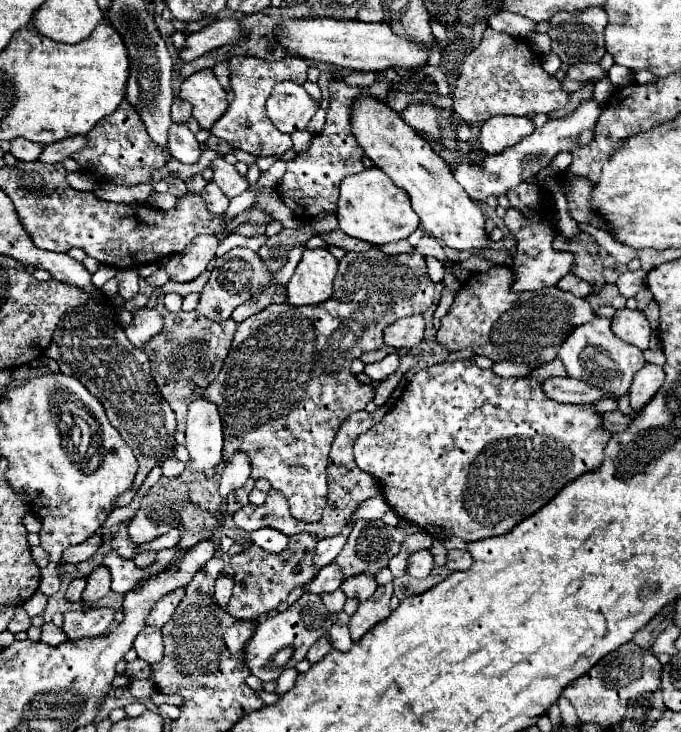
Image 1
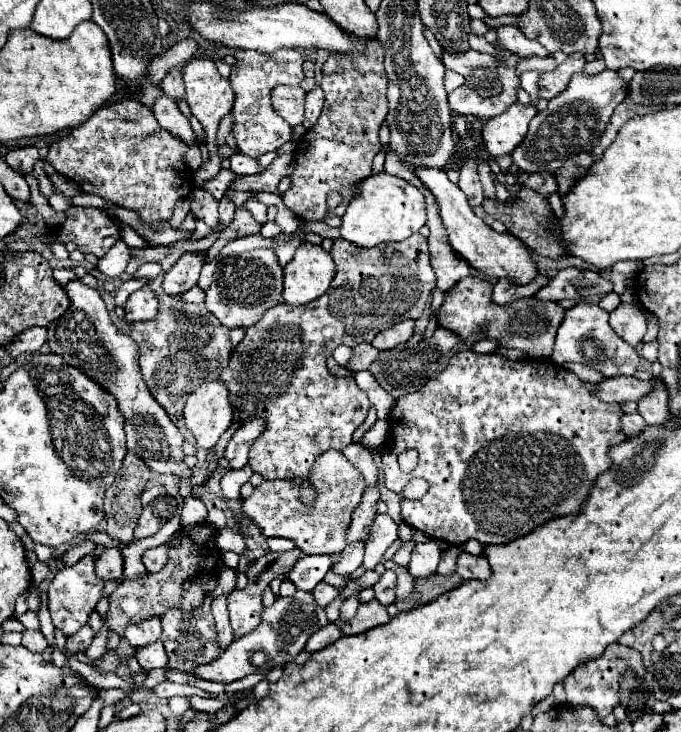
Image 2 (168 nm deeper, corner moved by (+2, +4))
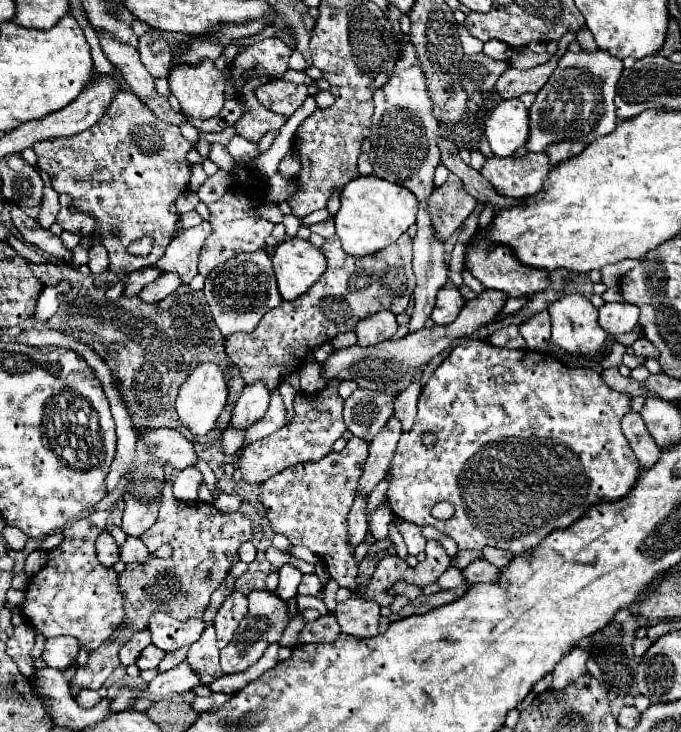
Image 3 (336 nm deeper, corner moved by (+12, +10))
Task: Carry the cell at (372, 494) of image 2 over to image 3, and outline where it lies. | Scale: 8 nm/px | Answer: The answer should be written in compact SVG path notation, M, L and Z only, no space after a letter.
M392 416L388 424L374 436L362 476L358 480L358 494L368 496L368 492L372 492L372 488L376 488L376 484L386 476L400 434L402 434L400 420Z

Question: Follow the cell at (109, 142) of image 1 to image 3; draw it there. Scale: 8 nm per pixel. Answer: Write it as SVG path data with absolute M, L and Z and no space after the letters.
M118 92L110 104L110 108L104 112L100 122L96 122L92 128L58 140L46 140L32 146L38 156L38 168L48 172L52 176L52 186L58 194L66 192L72 196L72 204L88 212L96 218L96 234L102 234L102 244L110 252L110 266L124 266L134 256L126 254L128 244L134 240L140 240L144 236L150 236L154 240L152 252L146 258L136 256L136 268L152 266L166 250L168 242L172 240L174 222L176 216L172 216L170 206L176 202L176 198L186 190L190 180L190 164L186 160L186 152L194 148L182 134L178 126L166 124L158 120L152 110L140 102L132 92Z

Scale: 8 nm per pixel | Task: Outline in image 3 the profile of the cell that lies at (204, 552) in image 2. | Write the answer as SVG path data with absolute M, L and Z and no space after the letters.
M168 482L164 486L156 524L140 538L146 546L150 546L150 550L158 550L160 546L168 544L172 548L172 556L154 558L146 564L126 564L126 570L118 574L120 592L124 596L124 610L128 610L128 624L116 628L118 636L108 638L106 644L100 644L100 648L92 650L88 664L76 670L70 682L72 696L76 696L76 692L82 688L98 690L104 684L114 668L120 666L120 644L128 640L134 632L148 626L148 616L152 614L152 610L164 610L164 606L172 606L172 616L178 620L202 616L204 608L210 604L210 594L220 586L232 564L238 560L238 546L252 538L252 522L240 512L222 514L212 504L176 500L172 494L172 484Z

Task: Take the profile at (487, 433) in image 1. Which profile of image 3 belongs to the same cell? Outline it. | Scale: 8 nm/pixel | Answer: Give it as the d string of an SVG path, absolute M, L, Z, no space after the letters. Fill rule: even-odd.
M468 338L464 340L464 344L456 346L450 356L432 372L432 376L428 378L428 382L422 386L420 398L418 398L418 414L414 420L412 430L402 432L396 454L392 458L390 464L390 472L392 472L392 484L388 486L386 492L386 502L392 508L394 516L398 516L400 520L408 520L416 526L432 526L436 530L440 530L442 534L450 536L458 548L474 548L474 550L482 550L484 546L494 546L500 550L506 550L510 554L522 554L530 548L534 548L542 538L546 538L552 530L556 528L566 528L572 522L576 522L592 504L602 502L602 500L620 500L624 498L632 484L638 478L638 460L626 440L626 436L622 434L620 428L620 420L624 414L628 414L630 410L630 398L628 394L620 394L610 390L598 372L594 372L592 368L568 368L564 366L558 358L550 356L548 352L536 352L536 350L510 350L510 348L496 348L486 344L484 340L474 340ZM432 432L436 436L436 444L434 446L426 446L422 442L422 434ZM438 502L450 502L454 504L456 512L450 520L436 520L430 510L434 504Z

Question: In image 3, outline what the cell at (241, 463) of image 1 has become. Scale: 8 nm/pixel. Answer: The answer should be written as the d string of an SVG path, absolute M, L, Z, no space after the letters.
M262 382L246 386L234 406L234 412L230 418L230 428L246 430L252 424L256 424L258 420L262 420L268 410L268 400L270 400L270 396Z

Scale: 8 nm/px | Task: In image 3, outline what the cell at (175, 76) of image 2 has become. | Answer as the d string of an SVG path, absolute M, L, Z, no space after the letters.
M148 30L144 36L140 36L140 60L146 66L146 70L154 76L154 78L166 78L170 74L170 66L172 66L172 48L170 44L156 34L158 30Z

